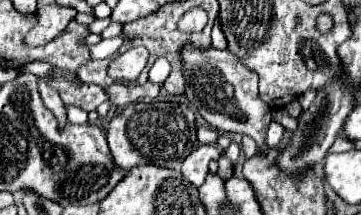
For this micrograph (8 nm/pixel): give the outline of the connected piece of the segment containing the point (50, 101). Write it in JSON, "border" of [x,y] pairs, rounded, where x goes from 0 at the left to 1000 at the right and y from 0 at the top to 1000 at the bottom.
{"border":[[[105,377],[105,414],[111,414],[111,451],[116,451],[116,470],[122,470],[122,488],[155,535],[155,553],[161,553],[161,577],[166,600],[177,595],[177,581],[188,572],[188,553],[183,553],[183,516],[177,516],[177,479],[172,479],[172,460],[166,460],[166,442],[161,442],[161,423],[144,405],[144,395],[133,395],[127,377]]]}

